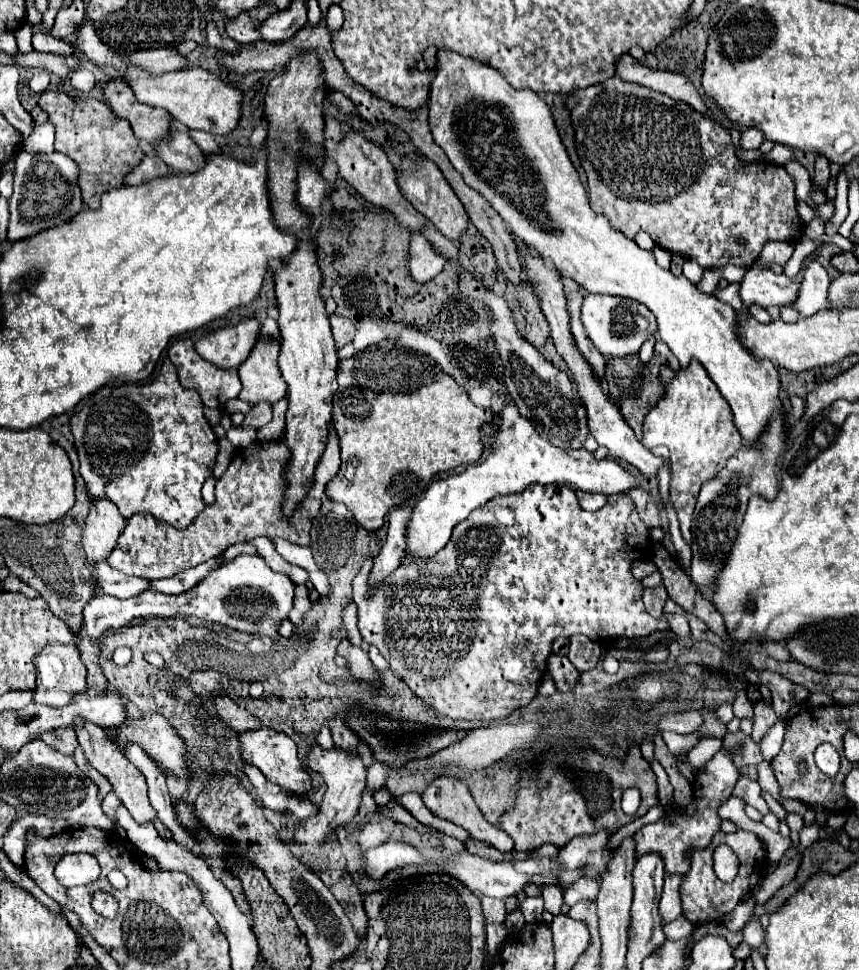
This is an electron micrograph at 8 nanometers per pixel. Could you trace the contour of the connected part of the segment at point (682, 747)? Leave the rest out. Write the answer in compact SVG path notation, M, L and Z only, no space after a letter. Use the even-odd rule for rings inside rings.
M665 731L663 741L667 743L667 747L673 755L679 755L679 753L687 753L689 749L693 749L699 743L699 733L695 733L695 737L691 737L691 735L679 735L679 733Z

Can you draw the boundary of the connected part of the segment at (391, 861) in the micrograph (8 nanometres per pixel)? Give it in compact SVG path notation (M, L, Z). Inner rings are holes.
M389 839L365 853L365 871L373 879L381 879L385 873L405 865L423 865L423 857L411 845L397 839Z

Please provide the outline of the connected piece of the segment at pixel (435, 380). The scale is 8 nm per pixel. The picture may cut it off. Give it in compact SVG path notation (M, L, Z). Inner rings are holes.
M381 343L381 345L373 345L373 347L367 347L365 351L361 353L355 353L351 359L343 359L339 361L337 369L337 381L338 389L335 393L335 399L333 399L333 427L339 435L339 445L341 445L341 467L339 467L339 473L335 475L333 481L327 483L327 497L333 499L333 501L339 501L343 505L349 505L349 511L355 515L357 523L363 525L367 531L377 531L381 525L383 525L383 517L389 509L401 505L401 503L407 503L415 497L421 497L423 491L427 489L429 481L433 479L433 475L437 473L443 473L443 471L451 471L451 469L457 469L459 465L467 465L467 463L477 463L479 457L481 457L481 435L479 435L479 427L485 423L485 421L491 421L493 417L493 411L491 409L485 409L485 407L477 407L471 403L471 399L467 397L465 391L461 391L461 387L453 381L453 377L445 375L439 365L435 365L433 361L429 361L427 357L415 353L415 351L407 351L407 349L399 349L391 343Z

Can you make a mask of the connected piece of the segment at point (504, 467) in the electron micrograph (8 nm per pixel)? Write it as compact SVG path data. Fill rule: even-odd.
M507 401L501 413L497 437L491 441L491 453L483 463L467 467L463 473L447 479L437 479L425 491L423 499L413 507L411 523L407 529L407 553L415 557L431 557L443 549L451 537L453 527L467 519L469 513L497 495L523 493L527 485L569 485L583 493L615 495L637 487L637 479L623 471L613 459L597 461L587 449L565 451L543 439L535 427L519 413L515 401Z

